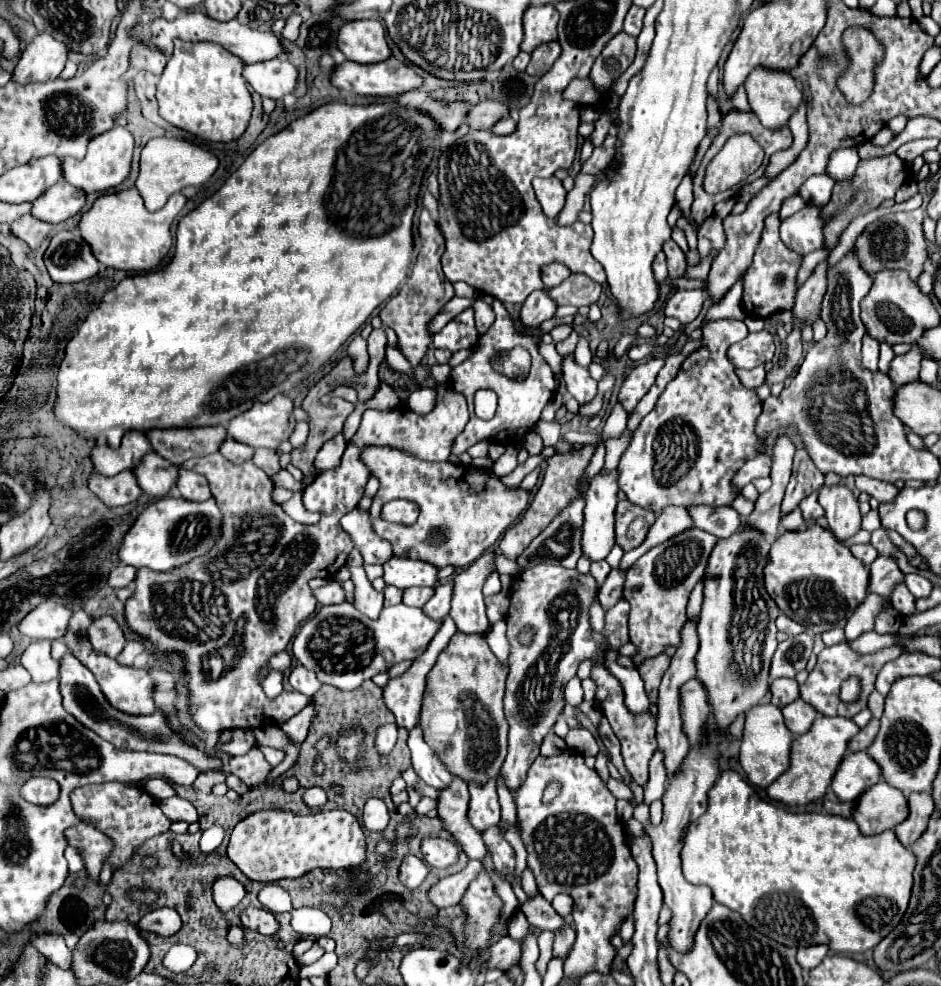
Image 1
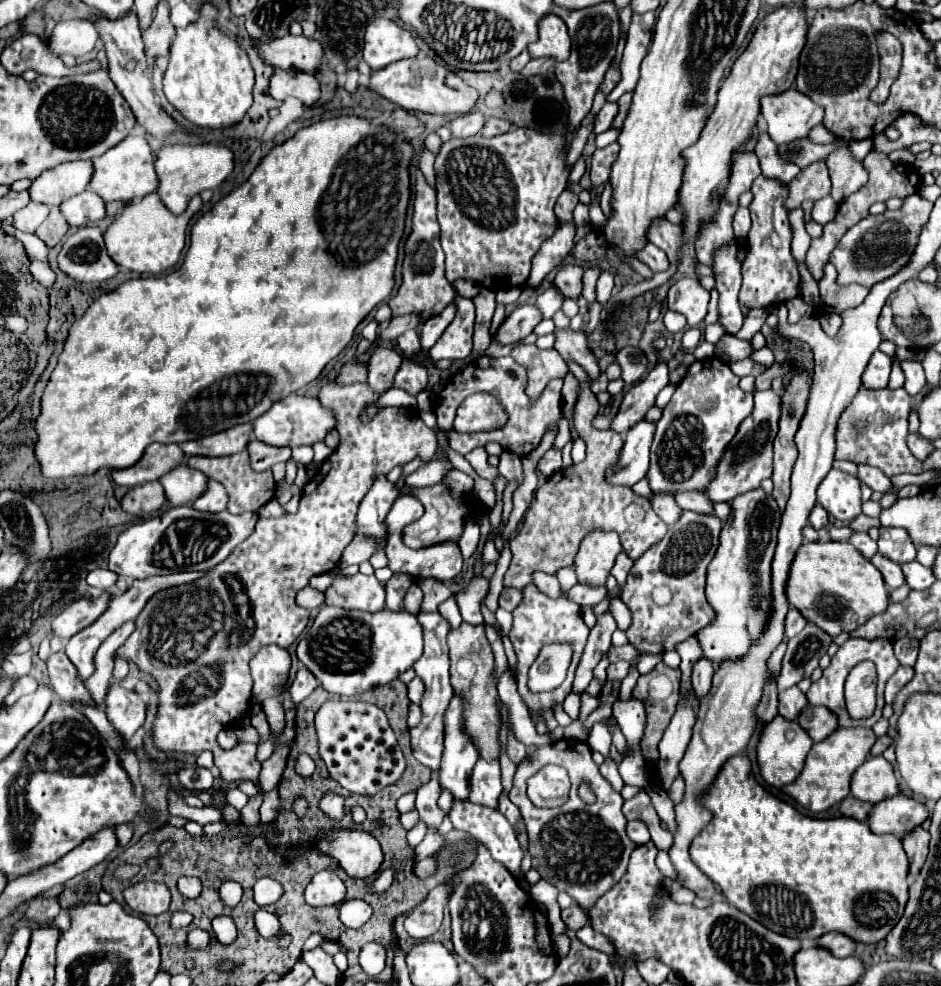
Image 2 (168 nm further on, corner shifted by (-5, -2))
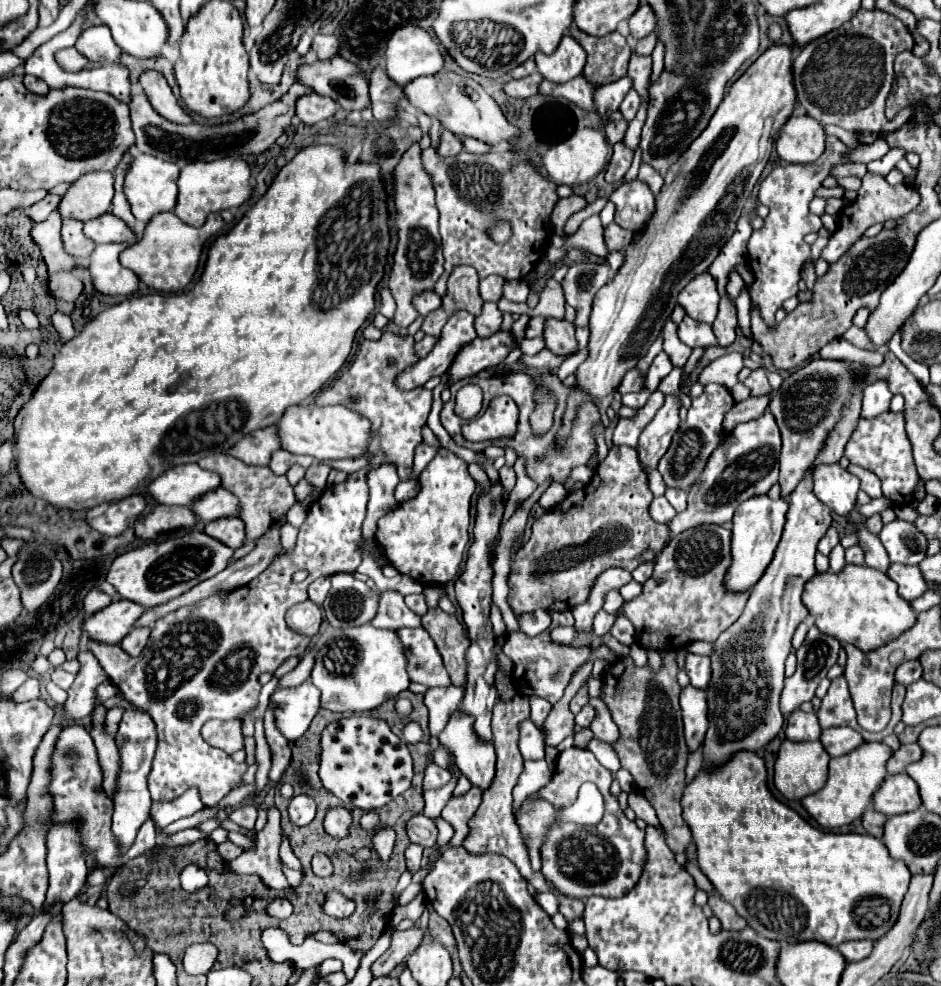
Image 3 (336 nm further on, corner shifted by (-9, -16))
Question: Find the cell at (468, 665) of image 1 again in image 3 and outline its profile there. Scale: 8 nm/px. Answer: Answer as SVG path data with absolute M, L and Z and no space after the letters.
M428 608L428 612L422 616L422 628L434 640L452 684L466 684L466 650L470 640L456 616L446 614L440 608Z

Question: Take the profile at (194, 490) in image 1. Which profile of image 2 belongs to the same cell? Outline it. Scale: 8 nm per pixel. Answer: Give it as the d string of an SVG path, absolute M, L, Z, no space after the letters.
M210 480L208 490L204 490L204 494L196 498L192 506L202 512L220 512L220 510L226 510L226 502L228 502L228 494L224 486L220 486L220 482L216 480Z

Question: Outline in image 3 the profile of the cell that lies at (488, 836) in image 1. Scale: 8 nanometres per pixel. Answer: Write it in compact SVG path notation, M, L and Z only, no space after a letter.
M470 788L466 794L462 796L450 796L448 804L442 810L442 818L446 822L450 822L456 830L454 838L450 840L452 846L462 846L464 838L468 836L468 820L474 816L476 808L480 806L480 788Z

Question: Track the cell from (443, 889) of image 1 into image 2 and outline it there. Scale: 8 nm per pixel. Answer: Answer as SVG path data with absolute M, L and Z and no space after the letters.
M450 884L436 886L434 890L430 890L426 900L406 916L404 926L412 938L422 940L438 932L444 916L444 906L448 904L448 892L452 892Z

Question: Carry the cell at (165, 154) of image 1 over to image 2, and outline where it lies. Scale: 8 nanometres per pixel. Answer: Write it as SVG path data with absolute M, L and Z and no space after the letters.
M168 144L156 156L156 174L158 174L158 196L164 206L182 214L188 206L188 200L200 194L206 188L220 186L234 168L234 156L226 146L220 144Z

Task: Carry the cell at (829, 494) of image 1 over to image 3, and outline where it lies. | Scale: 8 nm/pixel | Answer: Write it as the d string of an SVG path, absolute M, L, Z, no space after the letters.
M818 464L812 468L814 492L820 502L840 516L852 512L856 504L856 494L860 490L860 480L844 470L840 464Z

